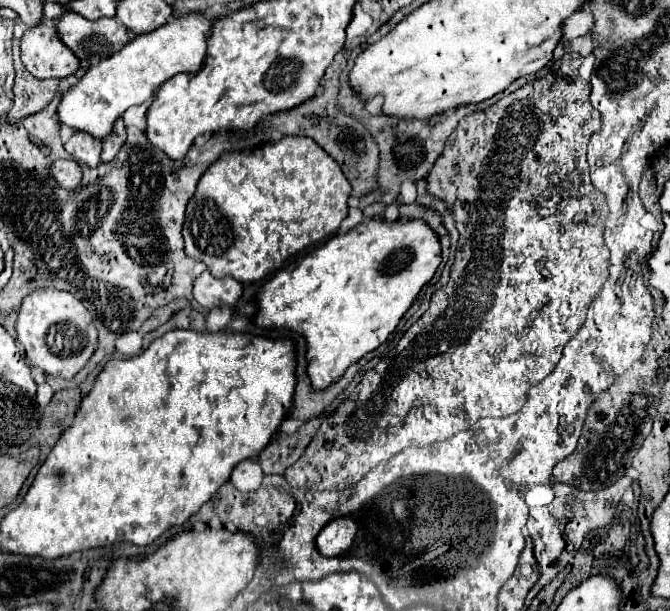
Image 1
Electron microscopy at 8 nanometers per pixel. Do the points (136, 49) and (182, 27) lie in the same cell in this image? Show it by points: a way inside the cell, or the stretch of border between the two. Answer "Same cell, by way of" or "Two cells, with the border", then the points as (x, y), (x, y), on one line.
Same cell, by way of (157, 34)

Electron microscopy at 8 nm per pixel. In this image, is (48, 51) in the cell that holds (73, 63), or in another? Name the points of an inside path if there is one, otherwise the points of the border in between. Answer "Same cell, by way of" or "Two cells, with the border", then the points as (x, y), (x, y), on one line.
Same cell, by way of (66, 58)

